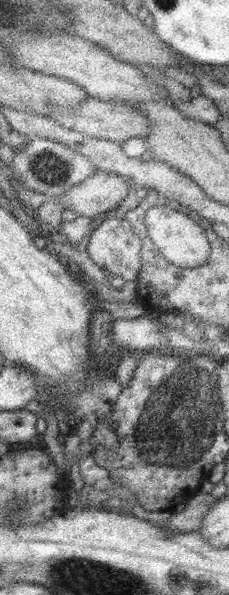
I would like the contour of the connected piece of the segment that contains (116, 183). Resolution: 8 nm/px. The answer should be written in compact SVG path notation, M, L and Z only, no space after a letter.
M103 171L75 185L65 194L63 206L80 216L95 217L120 207L129 192L131 186L127 178Z

